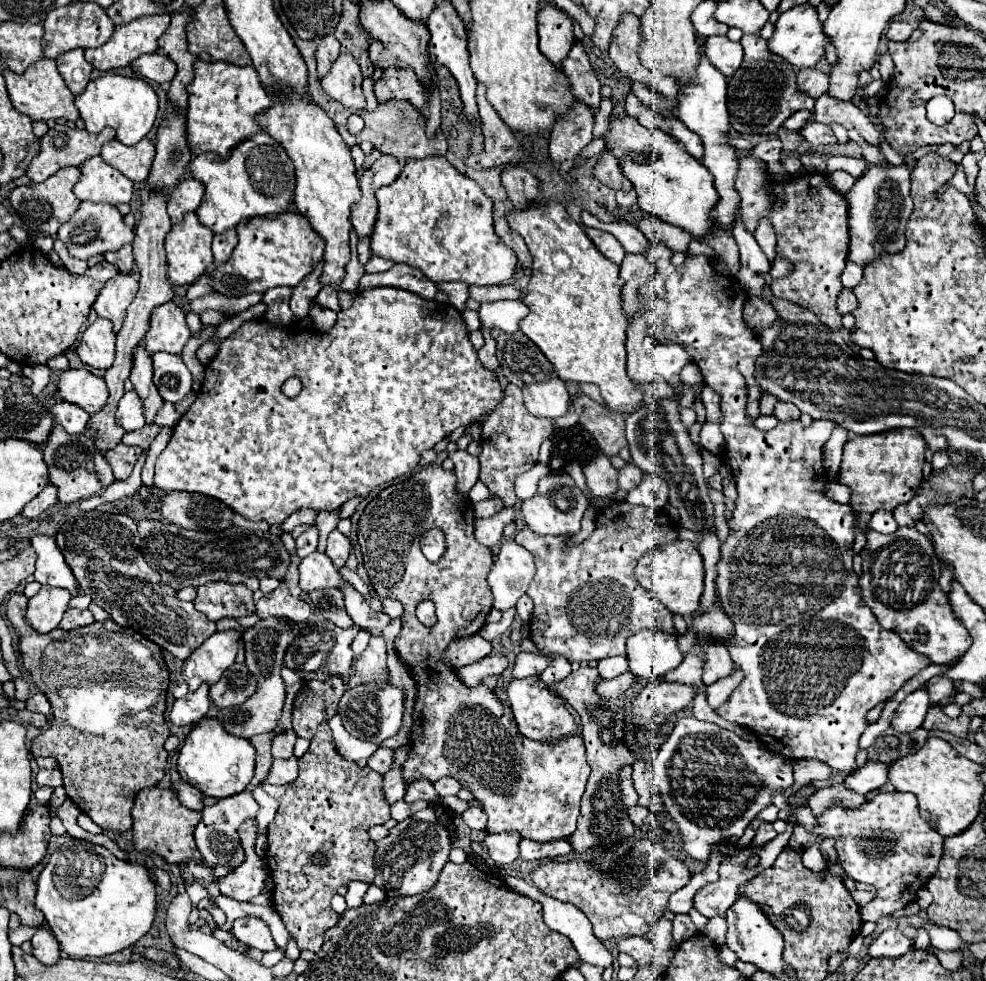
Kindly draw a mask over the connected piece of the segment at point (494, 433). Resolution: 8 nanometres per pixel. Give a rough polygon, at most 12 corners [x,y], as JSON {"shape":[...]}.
{"shape":[[508,383],[482,423],[480,479],[504,505],[554,435]]}

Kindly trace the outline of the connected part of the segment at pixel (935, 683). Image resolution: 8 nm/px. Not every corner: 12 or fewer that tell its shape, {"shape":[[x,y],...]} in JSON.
{"shape":[[938,675],[932,677],[930,701],[940,703],[952,695],[954,681]]}

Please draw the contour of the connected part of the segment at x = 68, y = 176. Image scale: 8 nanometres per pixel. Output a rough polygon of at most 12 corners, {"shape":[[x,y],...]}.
{"shape":[[66,167],[12,189],[10,203],[30,233],[56,237],[80,207]]}

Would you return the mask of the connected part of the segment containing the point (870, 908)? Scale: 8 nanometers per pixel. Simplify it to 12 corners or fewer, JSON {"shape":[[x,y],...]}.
{"shape":[[912,793],[830,807],[802,847],[834,837],[842,869],[892,917],[934,875],[944,837]]}

